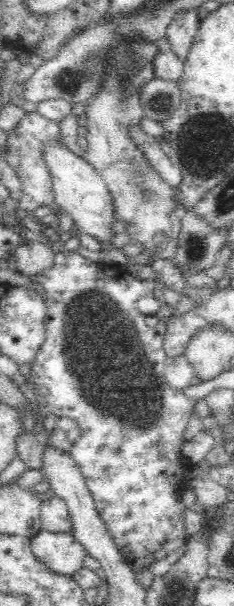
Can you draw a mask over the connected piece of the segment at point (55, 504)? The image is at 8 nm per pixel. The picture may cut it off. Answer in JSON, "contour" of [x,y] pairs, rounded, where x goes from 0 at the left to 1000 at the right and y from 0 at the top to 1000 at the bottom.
{"contour":[[[201,815],[192,825],[175,825],[171,856],[184,875],[226,881],[312,881],[316,861],[286,827],[248,815]]]}

